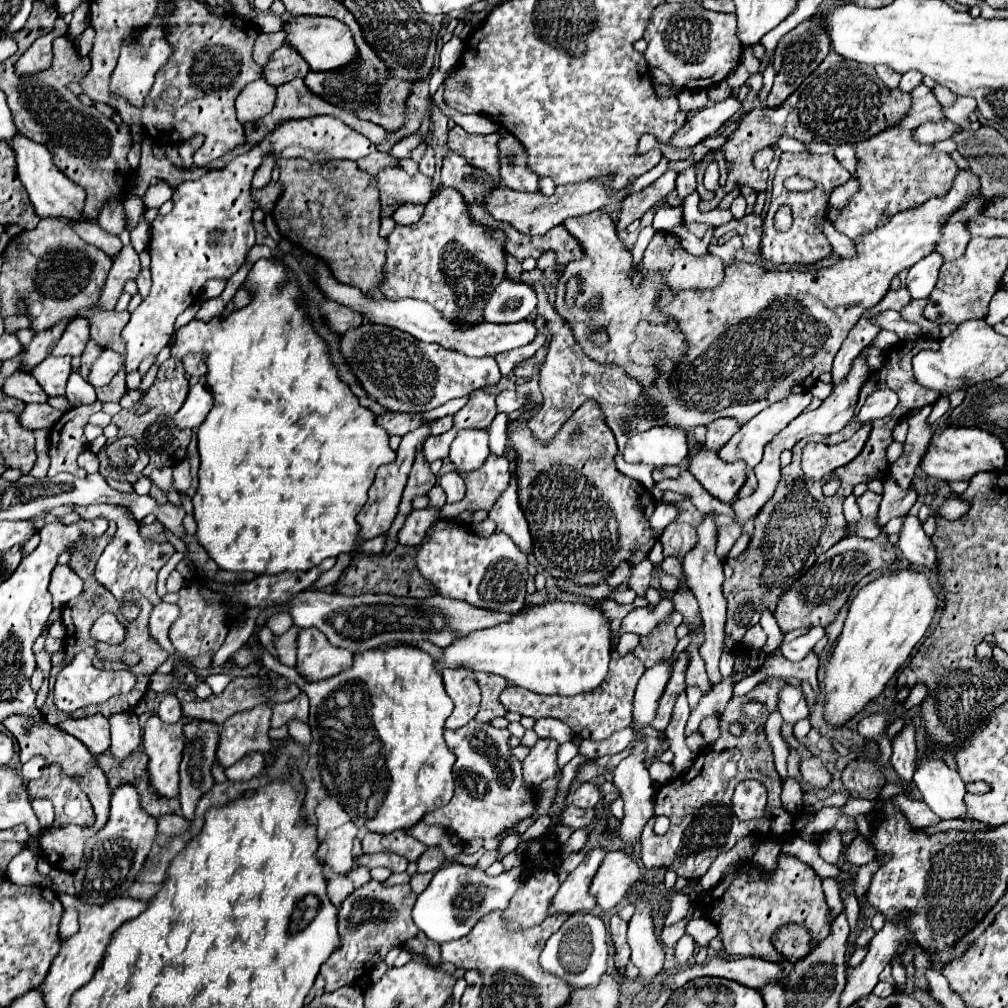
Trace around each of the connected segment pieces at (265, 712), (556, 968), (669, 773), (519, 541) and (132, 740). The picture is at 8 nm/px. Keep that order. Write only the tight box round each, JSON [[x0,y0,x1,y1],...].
[[216,704,272,768],[540,914,608,988],[650,762,674,784],[488,444,532,554],[108,712,142,760]]

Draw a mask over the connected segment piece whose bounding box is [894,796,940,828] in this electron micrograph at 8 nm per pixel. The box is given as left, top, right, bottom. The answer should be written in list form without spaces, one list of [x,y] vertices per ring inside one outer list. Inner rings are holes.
[[[896,796],[894,804],[904,812],[904,816],[910,820],[914,828],[928,828],[940,822],[940,818],[924,802],[914,802],[906,796]]]

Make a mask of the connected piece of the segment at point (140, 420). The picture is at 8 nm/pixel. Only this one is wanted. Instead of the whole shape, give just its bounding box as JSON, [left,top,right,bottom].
[118,358,192,466]

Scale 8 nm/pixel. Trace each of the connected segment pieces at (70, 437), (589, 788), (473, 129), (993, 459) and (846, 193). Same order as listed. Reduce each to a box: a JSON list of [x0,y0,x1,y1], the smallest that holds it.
[[48,402,102,478],[572,782,602,810],[431,84,499,135],[920,426,1006,482],[829,177,858,209]]

